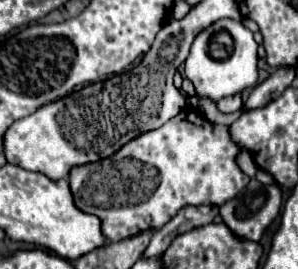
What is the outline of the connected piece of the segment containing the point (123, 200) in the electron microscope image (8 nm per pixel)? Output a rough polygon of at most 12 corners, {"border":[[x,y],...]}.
{"border":[[181,110],[73,170],[109,242],[249,184],[229,126]]}

